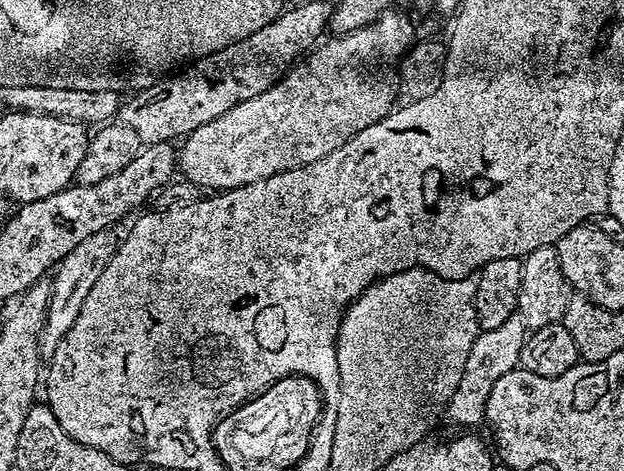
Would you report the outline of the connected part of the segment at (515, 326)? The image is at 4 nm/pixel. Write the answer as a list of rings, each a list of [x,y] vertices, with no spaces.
[[[518,318],[501,322],[501,326],[497,326],[496,329],[480,331],[467,355],[467,361],[459,379],[459,387],[455,389],[451,399],[445,405],[447,416],[453,423],[467,424],[463,426],[484,423],[489,390],[493,390],[493,382],[497,382],[497,378],[501,378],[501,374],[519,367],[519,355],[524,339],[525,329],[522,320]]]

